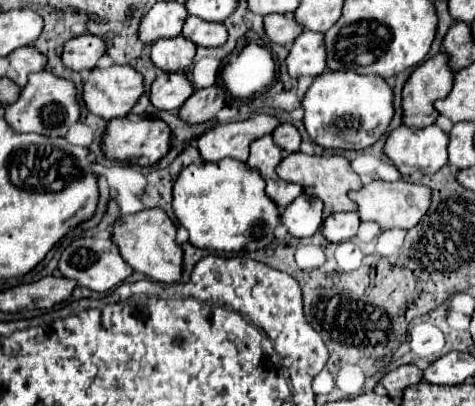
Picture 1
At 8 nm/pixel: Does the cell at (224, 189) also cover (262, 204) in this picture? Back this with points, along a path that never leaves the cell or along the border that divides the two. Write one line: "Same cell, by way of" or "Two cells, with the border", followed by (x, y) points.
Same cell, by way of (243, 202)

